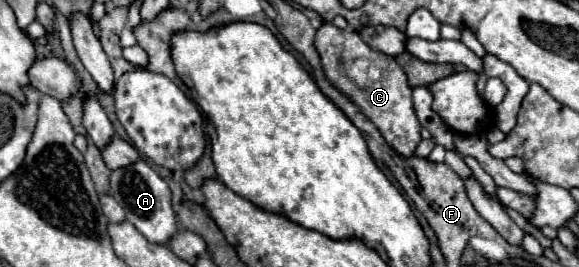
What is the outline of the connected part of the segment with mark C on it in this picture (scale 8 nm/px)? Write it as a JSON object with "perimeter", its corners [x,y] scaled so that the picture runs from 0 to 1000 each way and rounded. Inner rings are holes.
{"perimeter":[[[556,86],[546,116],[546,191],[553,206],[563,296],[591,341],[660,498],[667,536],[694,588],[712,588],[725,536],[725,453],[712,386],[712,326],[698,258],[680,213],[642,191],[615,116],[584,109],[573,86]]]}

